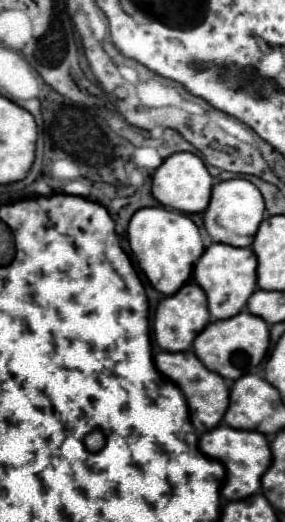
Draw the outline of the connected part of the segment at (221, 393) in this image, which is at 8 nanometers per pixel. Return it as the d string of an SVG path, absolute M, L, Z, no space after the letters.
M192 350L178 352L178 354L160 352L156 356L156 368L168 380L172 380L176 386L180 386L180 390L184 392L188 406L190 406L190 420L192 420L194 428L198 430L198 434L204 434L206 430L212 430L214 426L220 424L220 420L224 418L226 406L228 406L228 386L220 374L206 370L206 366L202 366L202 362L196 358L196 354Z

